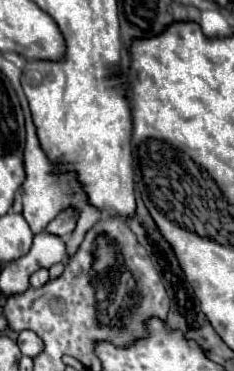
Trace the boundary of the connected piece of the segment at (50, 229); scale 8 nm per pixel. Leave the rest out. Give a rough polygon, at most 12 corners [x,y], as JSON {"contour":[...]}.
{"contour":[[63,211],[47,225],[47,233],[69,237],[75,229],[75,211]]}

